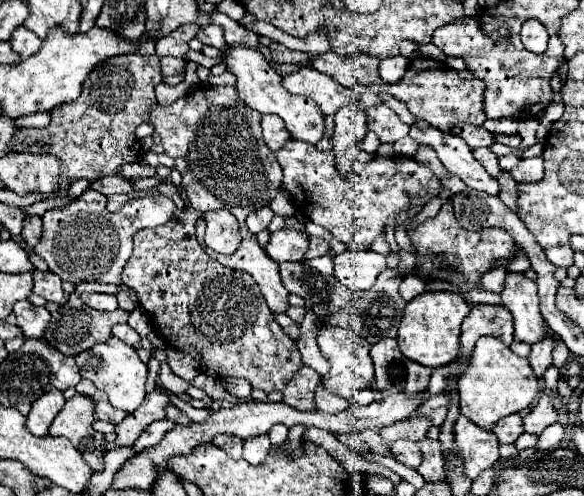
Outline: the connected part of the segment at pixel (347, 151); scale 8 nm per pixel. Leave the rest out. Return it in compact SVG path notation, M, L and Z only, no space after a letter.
M342 107L334 115L334 153L336 153L336 165L342 175L348 175L352 171L352 163L356 161L356 155L362 149L362 141L368 133L366 127L366 111L354 109L354 107Z

